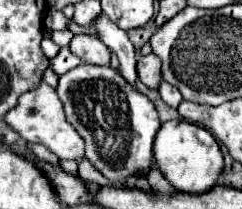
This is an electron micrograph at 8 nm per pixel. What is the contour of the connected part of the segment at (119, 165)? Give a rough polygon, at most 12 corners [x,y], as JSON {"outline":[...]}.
{"outline":[[111,66],[57,82],[85,158],[111,182],[153,160],[155,104]]}

